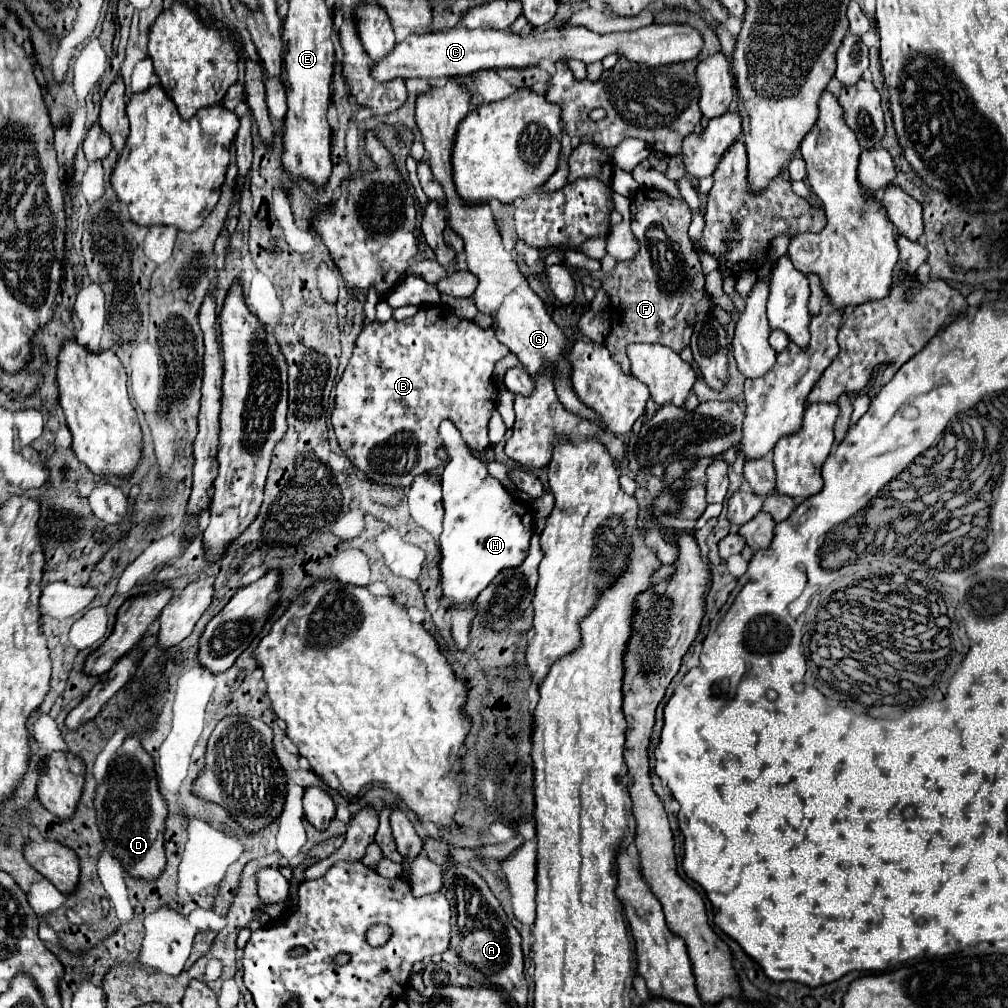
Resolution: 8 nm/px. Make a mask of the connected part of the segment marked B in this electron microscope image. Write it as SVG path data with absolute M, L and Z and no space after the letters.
M422 306L414 318L366 324L336 386L332 426L340 448L368 480L388 486L410 486L416 476L428 474L442 464L438 456L438 448L444 448L438 432L442 420L454 422L470 448L488 448L486 426L498 398L492 372L496 362L508 354L510 350L498 342L494 328L482 330L472 320L458 318L448 306Z

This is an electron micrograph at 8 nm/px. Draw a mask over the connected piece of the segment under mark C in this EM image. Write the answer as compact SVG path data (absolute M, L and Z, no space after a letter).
M650 24L630 32L614 32L614 34L596 34L584 26L566 26L566 28L548 28L548 30L532 30L528 36L518 36L510 30L466 30L462 26L426 32L426 34L410 34L402 44L374 66L372 76L378 80L392 78L452 78L466 76L478 70L488 68L530 68L542 60L562 62L562 60L582 60L584 64L592 64L604 60L610 54L624 56L630 62L646 64L646 66L662 66L674 62L694 60L702 50L702 34L686 24Z

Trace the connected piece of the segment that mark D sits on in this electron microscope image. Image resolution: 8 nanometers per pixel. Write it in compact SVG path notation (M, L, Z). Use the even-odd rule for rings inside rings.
M130 734L116 750L106 778L96 786L94 806L104 846L110 846L110 854L116 854L124 872L132 878L160 878L166 866L164 822L168 816L168 802L158 790L154 760L142 748L138 734Z

